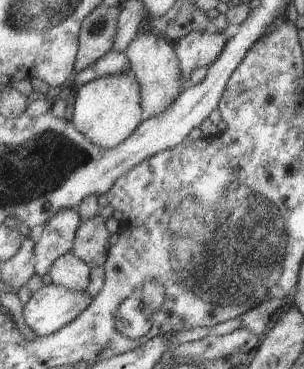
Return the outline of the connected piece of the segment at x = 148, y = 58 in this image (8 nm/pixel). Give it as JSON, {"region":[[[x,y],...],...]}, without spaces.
{"region":[[[139,30],[125,47],[124,53],[129,61],[129,68],[133,70],[138,82],[143,117],[155,118],[157,114],[163,114],[167,106],[171,106],[171,102],[186,87],[179,74],[179,60],[173,43],[155,31],[142,32]]]}

